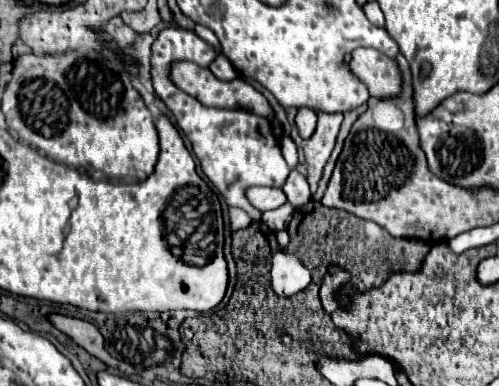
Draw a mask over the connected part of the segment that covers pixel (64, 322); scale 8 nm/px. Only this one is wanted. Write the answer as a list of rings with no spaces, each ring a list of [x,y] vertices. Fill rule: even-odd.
[[[51,315],[51,321],[53,325],[67,333],[77,345],[81,345],[85,351],[89,351],[91,355],[95,355],[97,359],[101,359],[103,363],[107,363],[109,367],[115,367],[115,369],[123,369],[121,361],[113,359],[105,347],[103,347],[103,337],[101,333],[97,331],[95,325],[87,323],[87,321],[81,321],[81,319],[73,319],[73,317],[65,317],[65,315]]]

